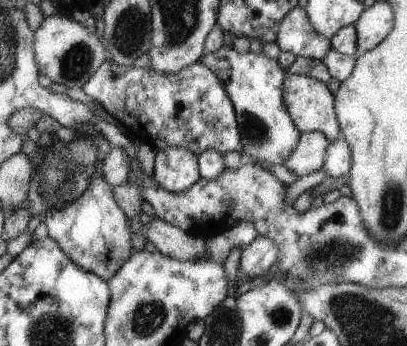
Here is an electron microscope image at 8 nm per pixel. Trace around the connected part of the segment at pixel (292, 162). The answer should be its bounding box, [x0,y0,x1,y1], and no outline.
[283,132,330,177]

